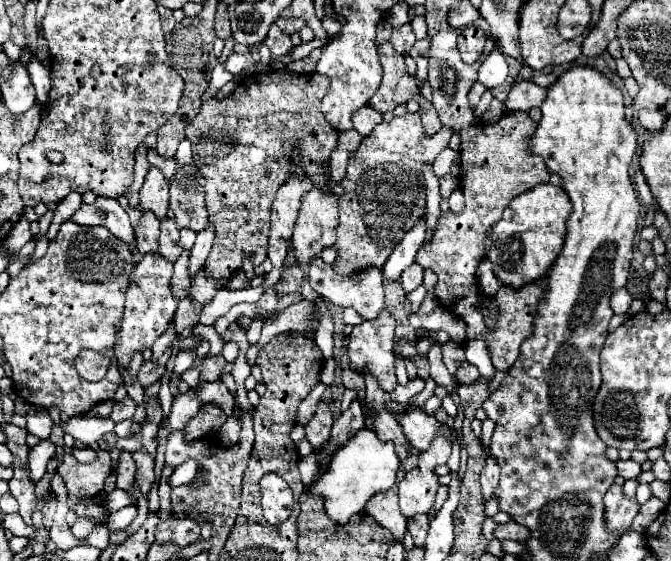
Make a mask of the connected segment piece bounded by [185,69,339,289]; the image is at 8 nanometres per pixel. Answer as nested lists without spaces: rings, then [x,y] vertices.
[[[271,69],[265,73],[251,73],[243,77],[235,91],[225,99],[207,99],[199,111],[199,115],[191,121],[185,131],[185,137],[193,145],[193,165],[201,171],[205,179],[205,207],[209,213],[209,223],[215,227],[213,249],[207,257],[205,275],[215,279],[217,289],[225,289],[227,281],[243,267],[243,259],[247,257],[253,267],[261,265],[267,257],[267,241],[269,241],[269,219],[271,219],[271,201],[283,181],[287,181],[287,173],[291,173],[291,145],[299,145],[303,149],[303,173],[311,177],[313,185],[321,185],[327,181],[327,161],[333,149],[337,147],[339,133],[327,125],[321,113],[321,99],[329,89],[329,81],[319,73],[289,73],[285,69]]]

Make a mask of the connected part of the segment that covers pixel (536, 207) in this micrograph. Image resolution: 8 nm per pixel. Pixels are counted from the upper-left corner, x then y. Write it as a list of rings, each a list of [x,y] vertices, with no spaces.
[[[543,183],[527,193],[515,197],[503,211],[501,221],[491,229],[491,249],[487,259],[493,263],[493,273],[501,285],[521,289],[547,277],[555,257],[559,257],[567,233],[567,217],[571,215],[571,201],[567,193],[553,183]]]

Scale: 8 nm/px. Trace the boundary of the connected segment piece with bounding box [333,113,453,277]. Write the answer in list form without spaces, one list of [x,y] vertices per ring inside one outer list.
[[[405,113],[403,117],[393,117],[391,121],[383,121],[381,125],[377,125],[373,129],[373,133],[361,141],[357,153],[353,159],[349,159],[349,165],[347,165],[347,175],[343,179],[343,195],[339,197],[339,227],[337,227],[337,243],[335,247],[339,249],[339,255],[337,255],[337,261],[333,263],[335,271],[343,277],[353,277],[355,273],[363,271],[363,269],[369,269],[369,267],[377,267],[381,269],[383,263],[387,261],[387,257],[391,255],[391,249],[395,249],[395,245],[403,239],[403,233],[407,233],[407,229],[411,229],[411,225],[415,225],[415,221],[419,221],[419,217],[425,217],[425,181],[423,181],[423,165],[429,165],[433,163],[433,159],[447,147],[449,139],[451,139],[453,131],[443,127],[435,137],[427,137],[423,127],[421,127],[421,115],[419,113]]]

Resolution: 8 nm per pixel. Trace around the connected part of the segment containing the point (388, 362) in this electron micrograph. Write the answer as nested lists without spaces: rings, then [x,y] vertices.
[[[383,311],[377,319],[373,321],[363,321],[361,325],[353,327],[353,333],[349,337],[349,359],[351,359],[351,369],[357,373],[365,373],[369,371],[379,385],[391,393],[397,385],[397,377],[395,377],[395,355],[393,355],[393,347],[395,347],[395,319]]]

